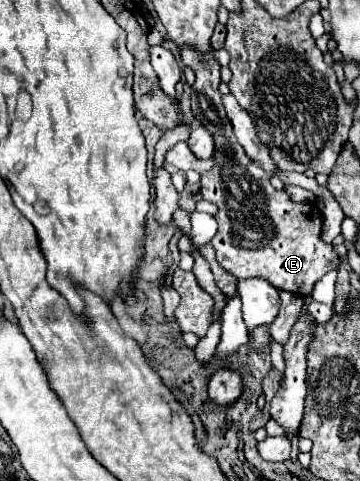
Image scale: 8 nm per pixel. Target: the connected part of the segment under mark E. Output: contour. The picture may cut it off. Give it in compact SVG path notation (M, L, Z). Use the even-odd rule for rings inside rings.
M181 47L179 51L181 51L183 65L193 69L195 77L197 77L195 83L191 85L193 115L207 131L211 131L211 135L215 139L215 155L213 155L215 167L201 175L201 193L207 201L211 201L219 207L219 213L215 215L215 219L219 223L219 231L211 241L217 251L217 263L227 273L231 273L235 279L265 277L265 279L271 279L271 283L275 283L275 287L279 287L283 291L309 297L315 283L327 271L331 271L339 265L339 255L335 253L335 247L321 239L321 225L323 225L321 211L313 203L293 203L285 191L277 191L269 183L269 175L257 163L251 163L251 159L247 159L243 147L237 143L237 139L233 135L231 121L229 121L223 101L221 101L221 91L219 91L221 65L215 59L215 51L213 49L197 51L191 47Z

